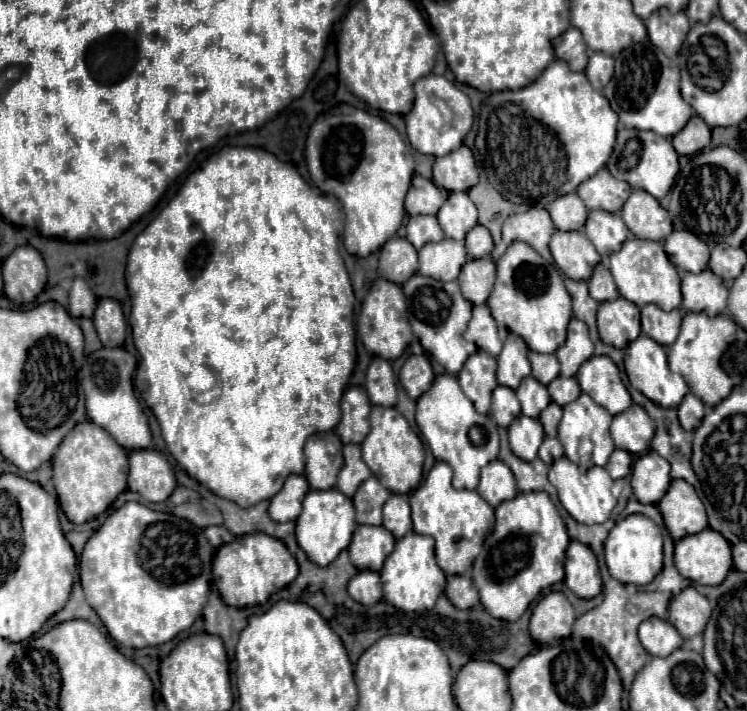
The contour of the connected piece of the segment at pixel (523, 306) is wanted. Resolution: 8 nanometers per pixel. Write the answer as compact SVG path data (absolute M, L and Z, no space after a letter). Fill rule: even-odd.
M513 241L497 261L497 279L487 307L499 325L519 335L529 349L537 353L555 353L565 341L567 323L571 319L569 293L559 271L523 241Z

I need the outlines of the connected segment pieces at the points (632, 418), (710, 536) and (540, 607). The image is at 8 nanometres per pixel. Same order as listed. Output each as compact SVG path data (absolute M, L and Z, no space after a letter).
M631 405L629 409L617 413L611 423L611 437L617 449L629 453L641 453L649 447L651 437L655 435L653 419L641 409L641 405Z
M713 529L683 537L675 541L675 567L699 585L719 585L731 569L731 543Z
M561 591L547 593L533 609L529 631L541 645L555 645L563 637L571 635L575 611Z

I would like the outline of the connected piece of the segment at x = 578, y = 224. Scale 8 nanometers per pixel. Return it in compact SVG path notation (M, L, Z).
M567 193L565 197L557 197L549 207L549 215L553 223L561 231L581 231L587 219L587 207L577 197L577 193Z

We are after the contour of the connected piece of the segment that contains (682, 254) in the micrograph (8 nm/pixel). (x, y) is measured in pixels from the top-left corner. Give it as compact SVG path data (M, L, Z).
M673 231L665 239L665 251L679 271L699 273L709 263L709 247L689 231Z

